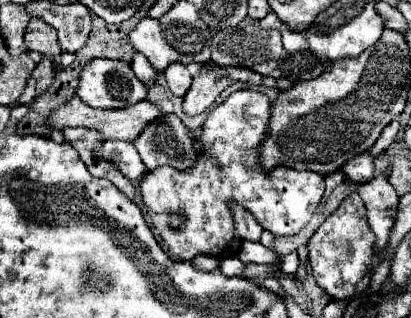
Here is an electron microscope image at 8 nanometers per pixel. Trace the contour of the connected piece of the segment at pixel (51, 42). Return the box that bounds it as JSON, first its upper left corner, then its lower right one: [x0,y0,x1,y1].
[25,18,61,62]

